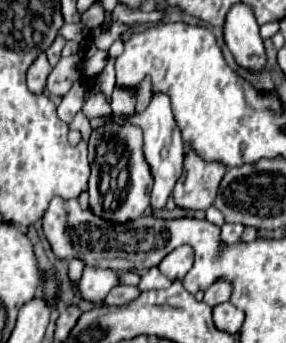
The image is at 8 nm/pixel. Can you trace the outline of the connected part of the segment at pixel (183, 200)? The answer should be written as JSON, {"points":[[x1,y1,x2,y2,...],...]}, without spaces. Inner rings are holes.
{"points":[[187,151,183,177,177,181,173,191,175,205,189,211,209,209,215,201,215,195,225,171,227,171,225,165,207,163,193,151]]}

